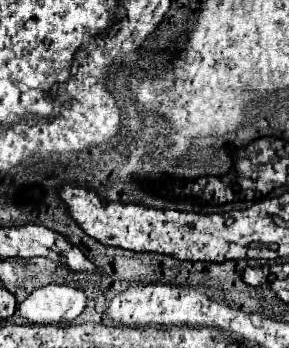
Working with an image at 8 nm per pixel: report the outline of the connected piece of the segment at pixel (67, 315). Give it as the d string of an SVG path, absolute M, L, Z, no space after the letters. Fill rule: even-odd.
M48 284L34 290L20 306L18 312L32 324L72 322L86 308L86 294L68 284Z

